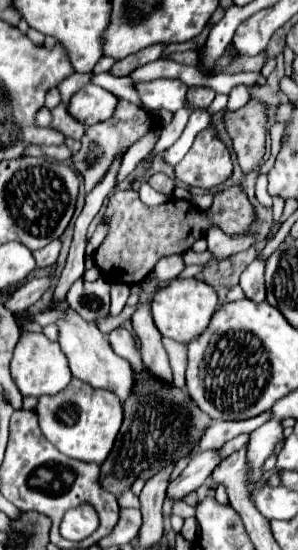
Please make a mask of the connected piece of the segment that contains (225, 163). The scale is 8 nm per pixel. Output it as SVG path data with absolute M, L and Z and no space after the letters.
M210 128L198 132L190 152L176 164L176 176L188 186L212 188L222 184L230 174L230 152Z

